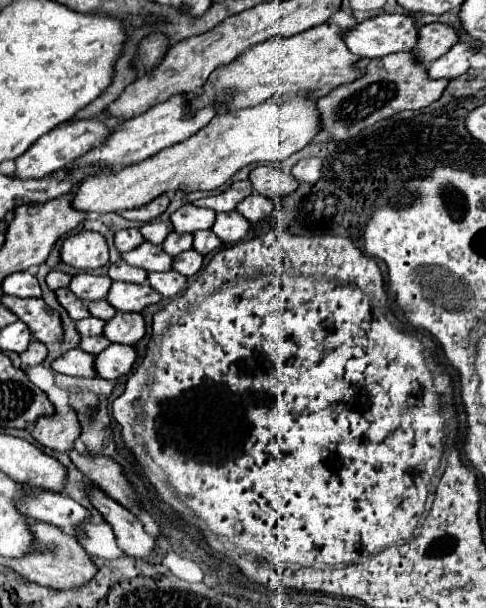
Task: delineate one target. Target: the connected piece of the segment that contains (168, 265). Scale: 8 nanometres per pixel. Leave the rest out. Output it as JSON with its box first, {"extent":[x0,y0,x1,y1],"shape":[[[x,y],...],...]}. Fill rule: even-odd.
{"extent":[122,241,172,271],"shape":[[[144,241],[140,247],[122,253],[122,259],[132,265],[132,267],[142,267],[146,271],[170,271],[172,269],[172,257],[168,257],[168,253],[164,253],[158,245],[152,245],[148,241]]]}

